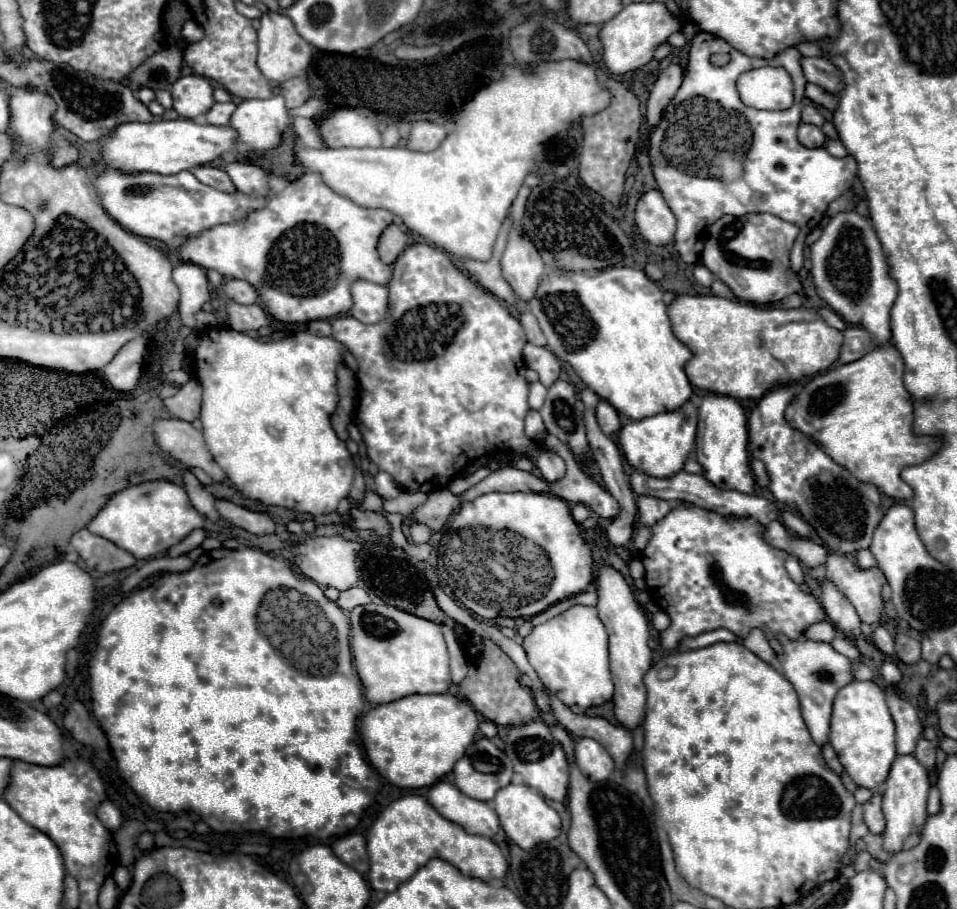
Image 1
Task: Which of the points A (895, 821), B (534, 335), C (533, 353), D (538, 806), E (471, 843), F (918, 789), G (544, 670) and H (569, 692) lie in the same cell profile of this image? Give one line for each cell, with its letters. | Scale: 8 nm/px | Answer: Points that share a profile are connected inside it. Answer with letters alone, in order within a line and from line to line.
A F
B
C
D
E
G H

